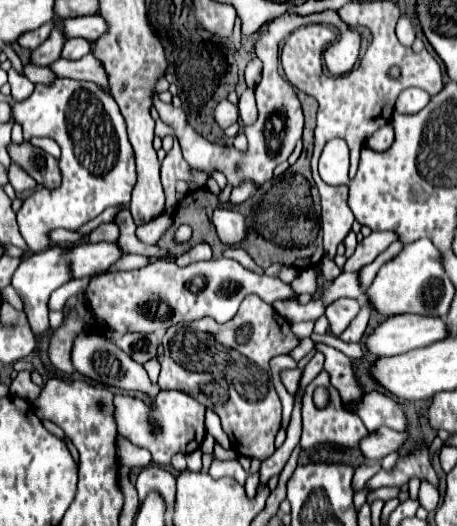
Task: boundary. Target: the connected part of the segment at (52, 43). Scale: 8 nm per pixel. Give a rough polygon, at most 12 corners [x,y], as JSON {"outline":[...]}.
{"outline":[[63,32],[51,36],[31,52],[29,62],[49,66],[61,56]]}

